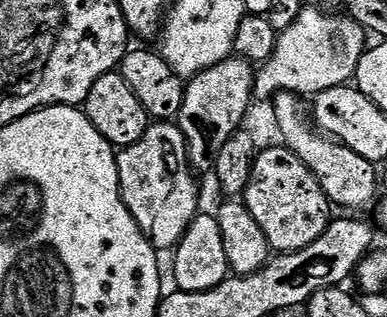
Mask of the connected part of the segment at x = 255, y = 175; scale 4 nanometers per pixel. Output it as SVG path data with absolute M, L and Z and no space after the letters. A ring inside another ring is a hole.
M284 144L276 145L266 150L264 147L253 161L251 180L245 189L243 201L251 216L255 216L255 224L263 228L270 251L290 254L315 244L315 240L323 236L331 221L331 203L307 164L303 164L303 160L299 160L299 156L295 156L295 152L288 150Z

